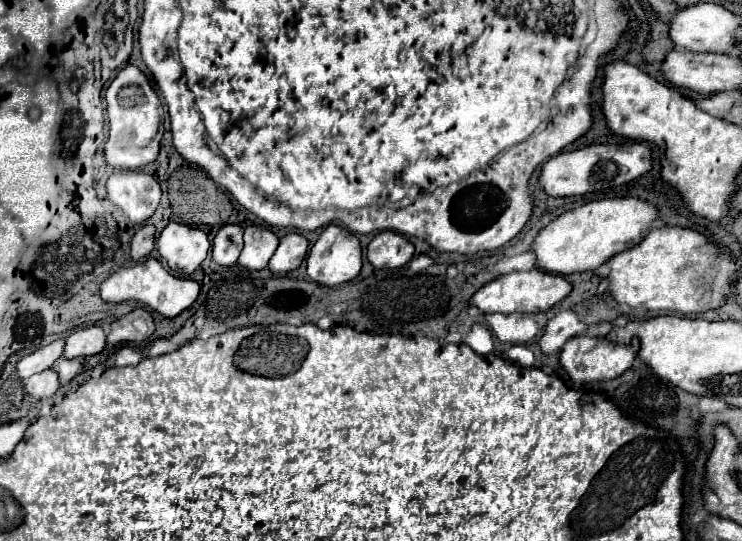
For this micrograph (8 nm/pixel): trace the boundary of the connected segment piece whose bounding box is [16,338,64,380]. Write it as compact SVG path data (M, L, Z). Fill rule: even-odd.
M58 338L58 340L54 340L52 344L42 346L42 348L38 348L36 352L24 356L24 358L16 364L16 372L18 372L18 376L24 380L24 378L28 378L28 376L32 376L32 374L38 374L38 372L42 372L42 370L46 370L46 368L52 368L54 362L60 360L62 356L64 356L64 340Z

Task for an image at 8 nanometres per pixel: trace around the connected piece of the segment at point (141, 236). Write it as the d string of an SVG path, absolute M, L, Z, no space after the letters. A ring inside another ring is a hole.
M146 224L144 228L140 228L132 240L132 260L144 260L152 254L154 250L154 232L156 228L152 224Z

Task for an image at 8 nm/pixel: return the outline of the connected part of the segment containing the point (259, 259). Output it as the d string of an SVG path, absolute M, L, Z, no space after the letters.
M248 226L244 232L244 250L238 264L248 270L262 270L278 248L278 236L262 226Z

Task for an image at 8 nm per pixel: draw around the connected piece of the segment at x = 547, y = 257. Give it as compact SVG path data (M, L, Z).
M602 198L574 208L554 222L550 222L536 238L532 250L538 258L538 266L552 274L572 274L584 270L596 270L614 254L630 250L638 240L646 236L652 224L660 220L658 208L652 202L640 198Z

